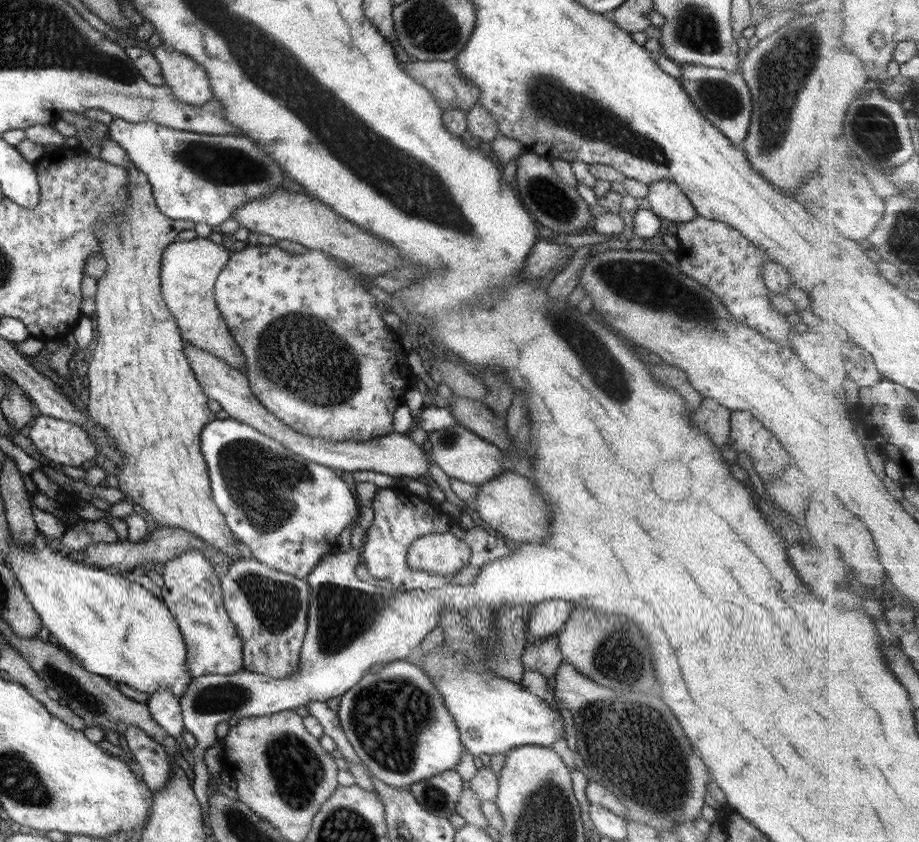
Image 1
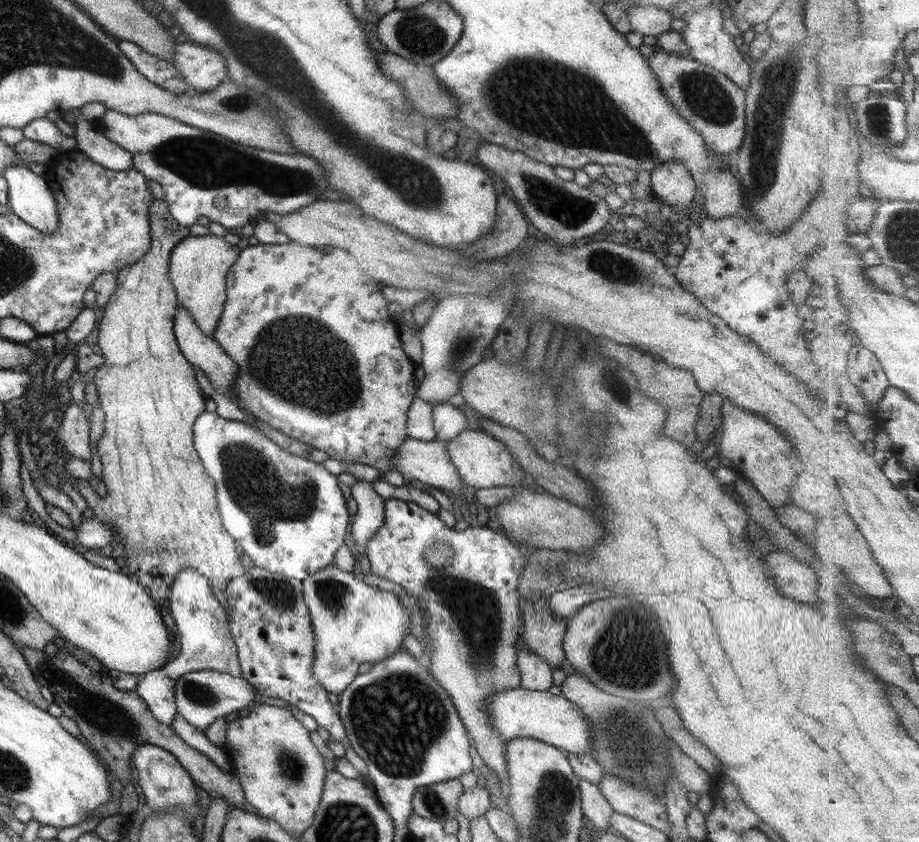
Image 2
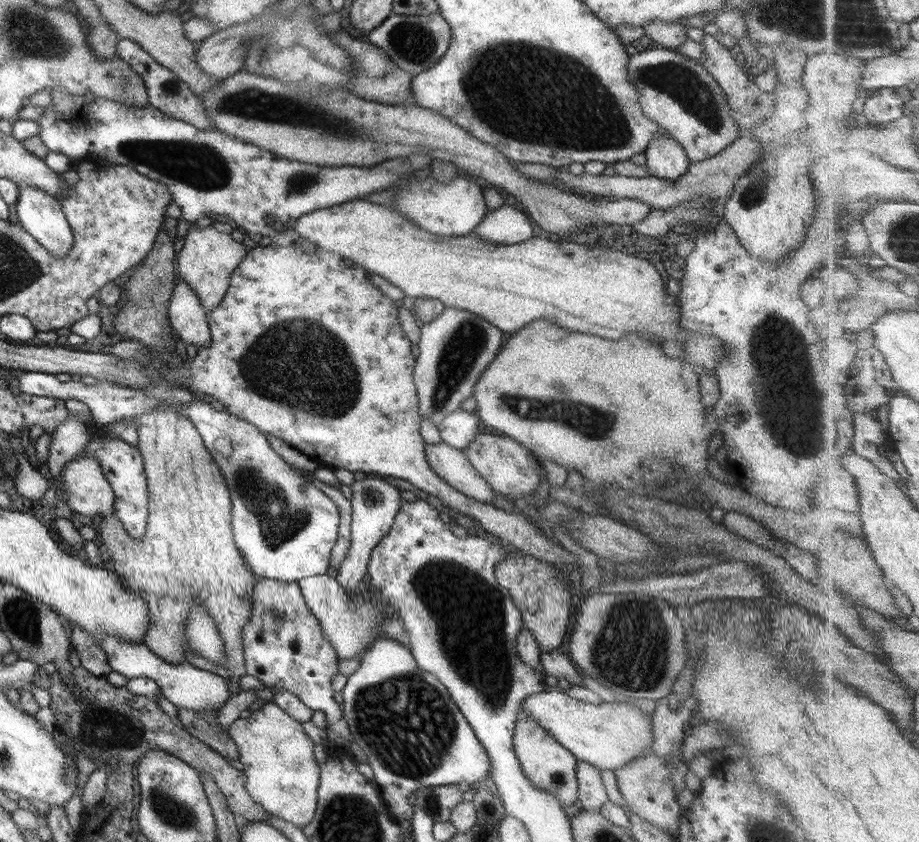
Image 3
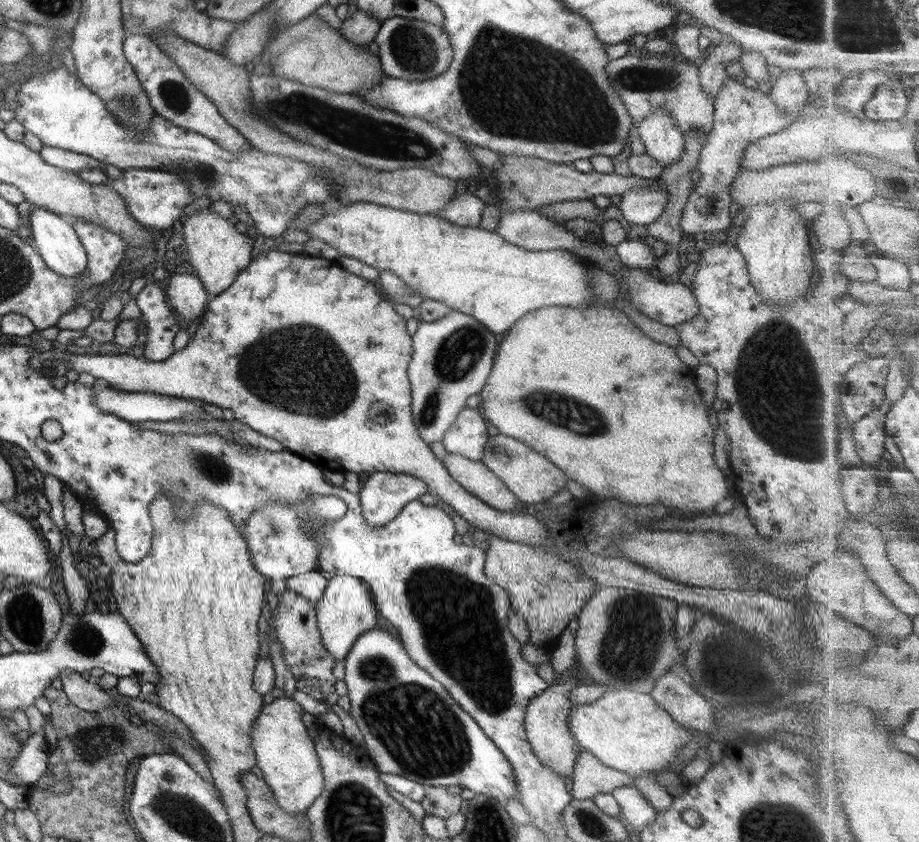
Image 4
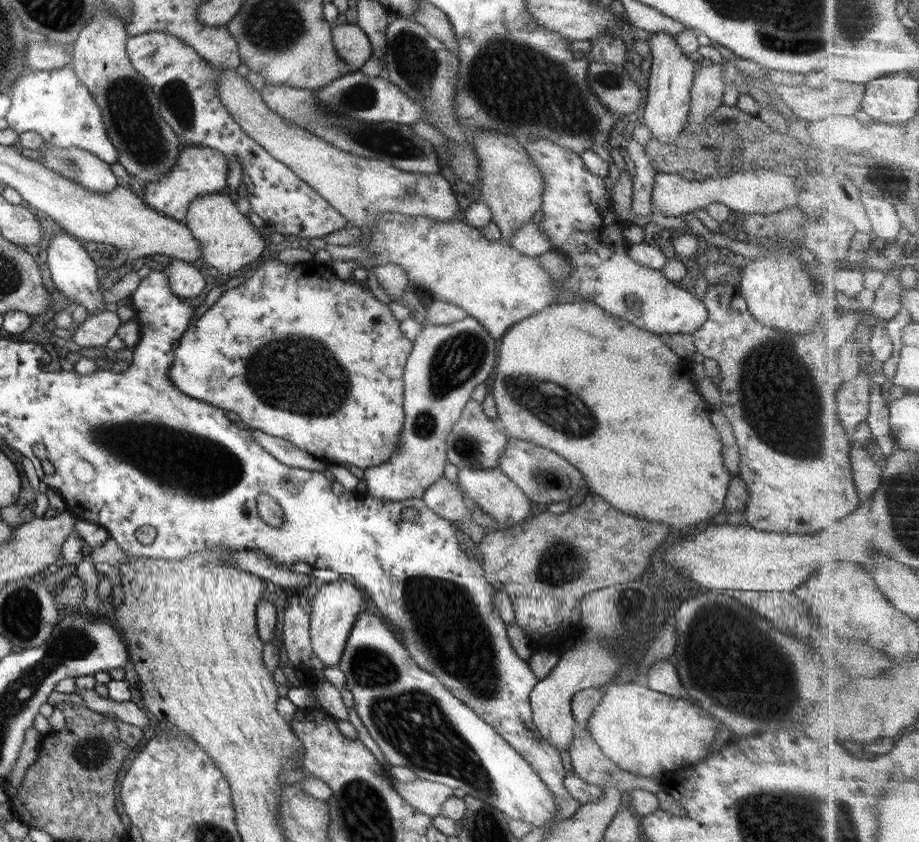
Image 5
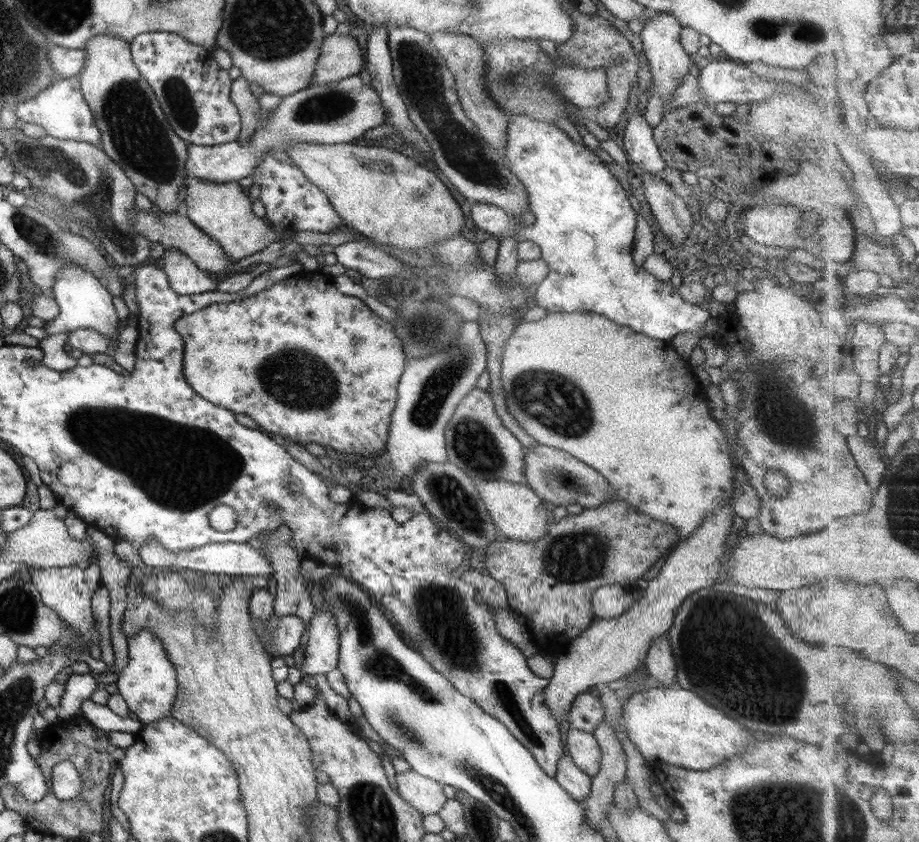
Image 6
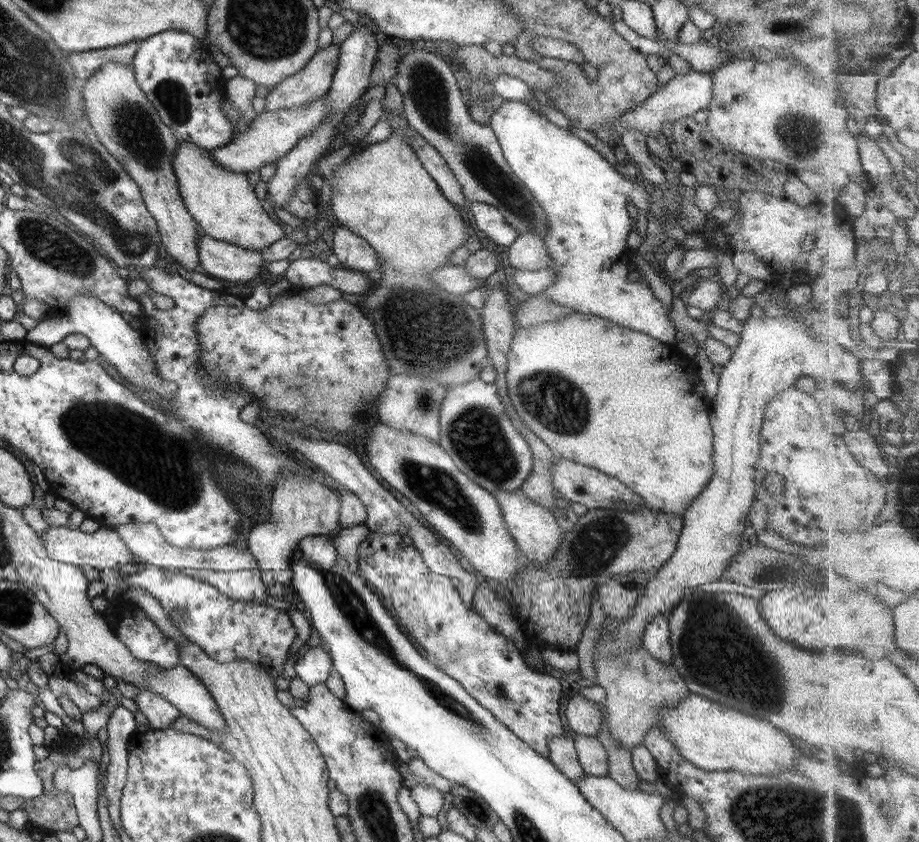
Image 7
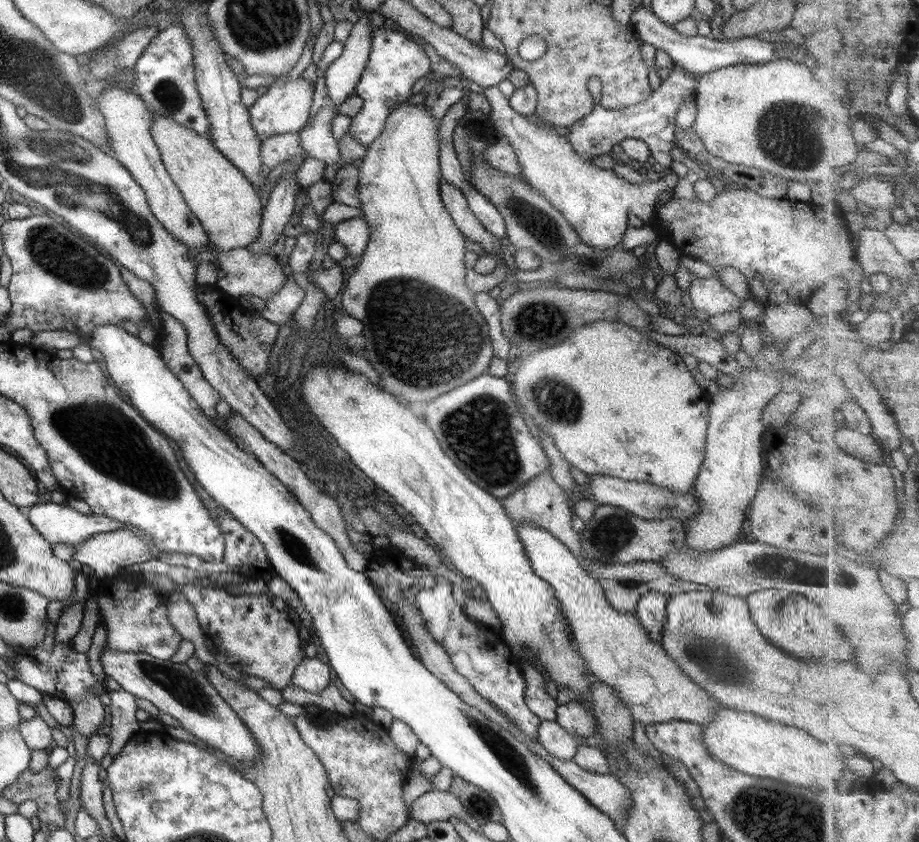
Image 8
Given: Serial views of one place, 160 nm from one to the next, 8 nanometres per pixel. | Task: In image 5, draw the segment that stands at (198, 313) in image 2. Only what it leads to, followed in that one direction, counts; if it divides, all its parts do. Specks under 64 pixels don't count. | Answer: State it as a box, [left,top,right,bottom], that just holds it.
[183,192,265,276]

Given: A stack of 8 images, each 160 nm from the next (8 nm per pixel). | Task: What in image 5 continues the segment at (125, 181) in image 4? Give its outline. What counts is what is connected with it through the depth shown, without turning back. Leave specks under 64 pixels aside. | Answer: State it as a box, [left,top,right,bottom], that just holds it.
[142,146,227,221]

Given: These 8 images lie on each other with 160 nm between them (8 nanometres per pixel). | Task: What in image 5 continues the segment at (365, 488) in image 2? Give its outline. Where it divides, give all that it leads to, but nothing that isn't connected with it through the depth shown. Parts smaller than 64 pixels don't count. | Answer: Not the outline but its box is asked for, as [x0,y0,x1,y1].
[309,317,495,667]

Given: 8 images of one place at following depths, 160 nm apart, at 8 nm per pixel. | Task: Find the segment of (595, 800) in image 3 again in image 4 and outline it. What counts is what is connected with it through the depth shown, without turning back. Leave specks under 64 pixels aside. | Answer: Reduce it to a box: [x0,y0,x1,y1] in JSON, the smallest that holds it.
[571,749,633,800]

